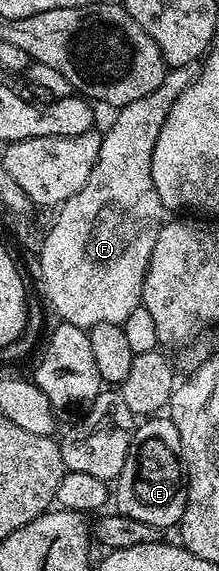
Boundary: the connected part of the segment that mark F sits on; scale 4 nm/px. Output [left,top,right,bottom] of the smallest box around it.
[39,67,194,329]

